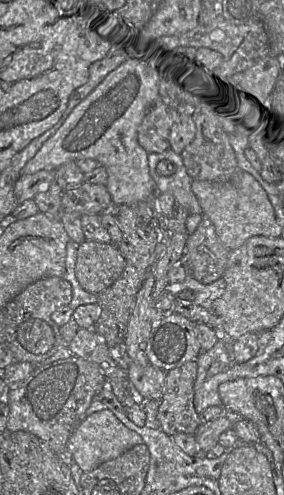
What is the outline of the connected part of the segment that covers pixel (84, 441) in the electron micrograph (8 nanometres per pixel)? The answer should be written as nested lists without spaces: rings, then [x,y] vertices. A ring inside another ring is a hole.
[[[102,410],[86,416],[70,436],[67,448],[82,471],[89,472],[143,442],[139,434],[127,428],[110,410]]]

